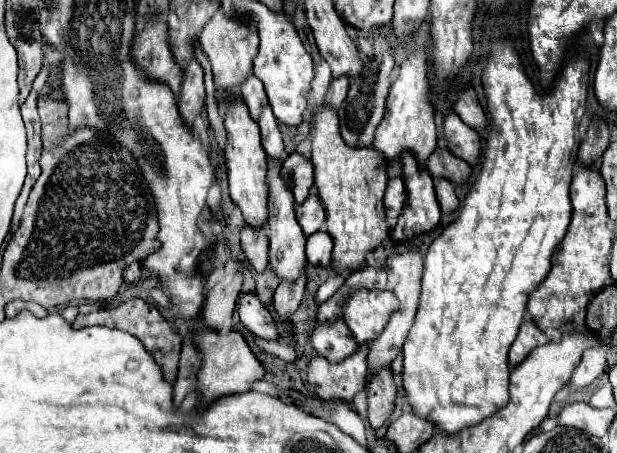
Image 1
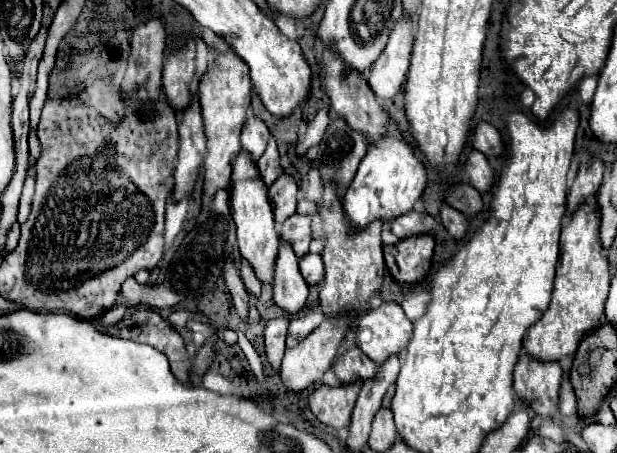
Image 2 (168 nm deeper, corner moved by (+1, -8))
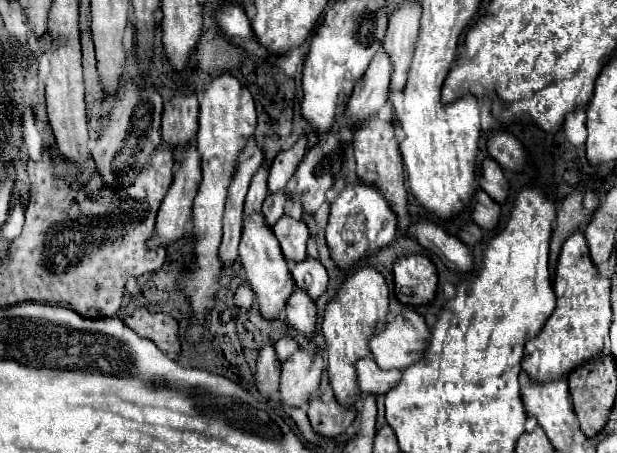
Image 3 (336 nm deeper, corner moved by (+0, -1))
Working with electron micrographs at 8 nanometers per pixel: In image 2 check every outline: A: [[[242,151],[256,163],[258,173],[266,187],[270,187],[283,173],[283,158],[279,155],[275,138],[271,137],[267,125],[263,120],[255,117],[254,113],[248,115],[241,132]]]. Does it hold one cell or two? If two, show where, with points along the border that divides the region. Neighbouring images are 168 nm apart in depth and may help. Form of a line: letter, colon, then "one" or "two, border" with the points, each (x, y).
A: two, border (271, 137), (267, 141), (267, 146), (257, 160), (257, 163)

